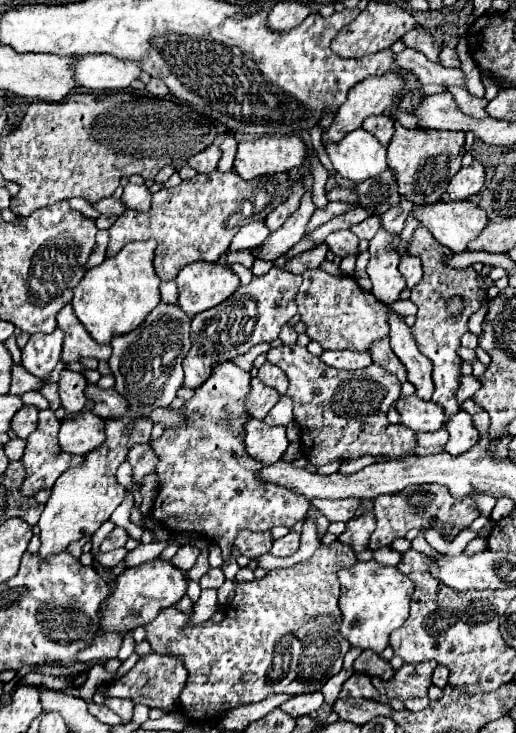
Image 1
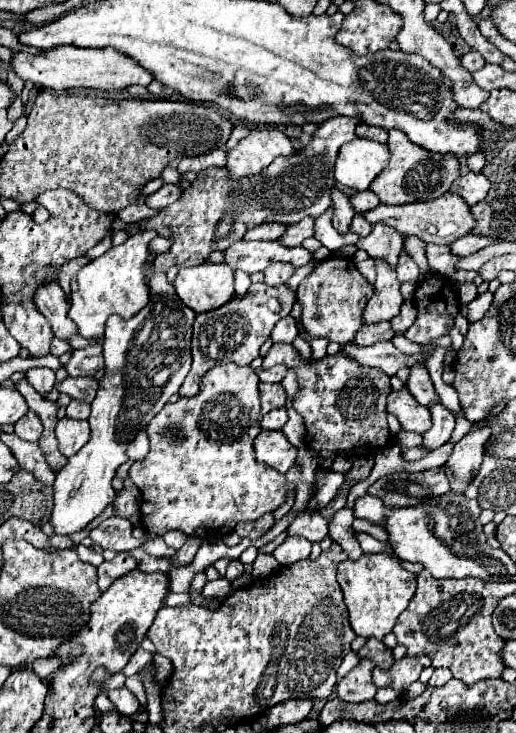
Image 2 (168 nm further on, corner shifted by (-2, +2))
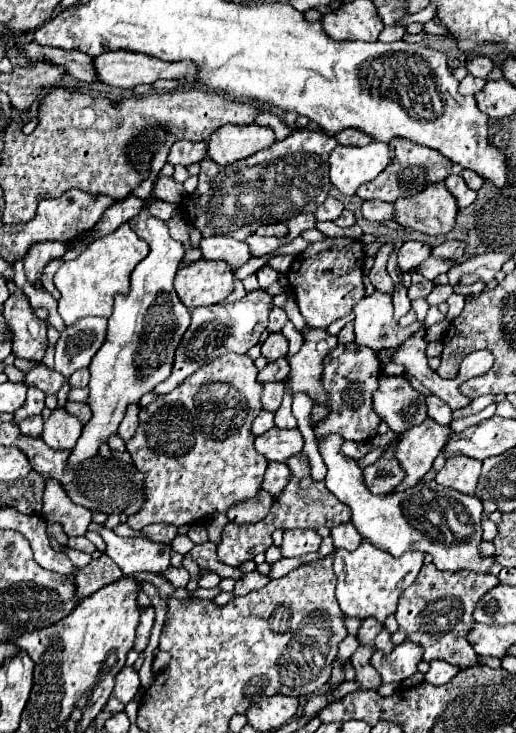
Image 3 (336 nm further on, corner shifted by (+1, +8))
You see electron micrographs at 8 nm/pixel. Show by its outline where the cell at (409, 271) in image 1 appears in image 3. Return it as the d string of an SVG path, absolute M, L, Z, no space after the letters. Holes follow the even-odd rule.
M405 242L403 248L399 250L399 268L403 272L409 272L413 268L417 268L425 258L429 258L431 246L423 244L423 242Z

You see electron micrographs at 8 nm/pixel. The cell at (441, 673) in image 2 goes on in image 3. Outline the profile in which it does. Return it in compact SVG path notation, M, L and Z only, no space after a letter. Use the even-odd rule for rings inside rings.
M433 660L429 672L425 674L425 682L441 686L441 684L447 684L455 674L457 674L457 668L453 664L447 664L445 660Z

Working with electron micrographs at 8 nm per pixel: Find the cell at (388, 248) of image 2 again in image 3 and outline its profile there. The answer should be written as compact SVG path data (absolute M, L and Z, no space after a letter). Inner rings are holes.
M383 244L383 248L377 252L375 264L373 264L371 272L369 272L369 280L371 280L371 284L375 286L377 292L393 294L393 280L391 280L391 276L389 276L387 270L385 270L385 262L387 262L391 250L393 250L391 244Z

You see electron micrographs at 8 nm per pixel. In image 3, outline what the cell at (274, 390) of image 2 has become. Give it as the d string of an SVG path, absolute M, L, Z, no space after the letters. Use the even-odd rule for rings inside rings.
M267 382L267 384L263 384L263 396L261 396L263 408L269 410L269 412L277 412L277 408L283 402L283 390L285 390L283 382Z

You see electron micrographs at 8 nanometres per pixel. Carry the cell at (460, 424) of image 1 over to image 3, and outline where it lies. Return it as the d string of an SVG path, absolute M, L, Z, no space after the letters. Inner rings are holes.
M453 456L445 462L443 470L435 476L435 480L443 486L465 492L469 496L475 496L479 472L481 472L479 460L473 460L469 456Z

